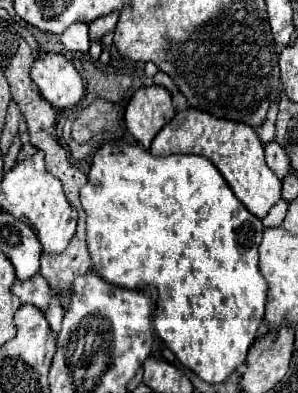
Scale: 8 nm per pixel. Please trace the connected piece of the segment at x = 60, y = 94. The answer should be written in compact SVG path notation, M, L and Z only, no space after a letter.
M42 52L32 64L30 78L42 96L58 110L74 108L82 100L82 76L62 54Z

